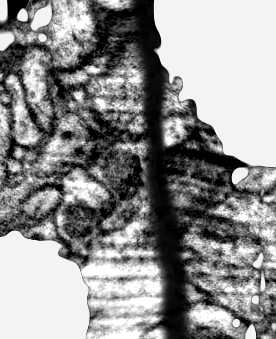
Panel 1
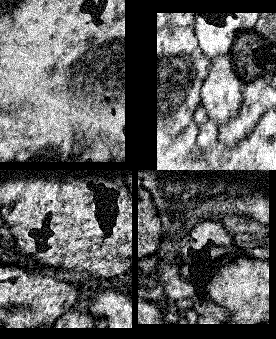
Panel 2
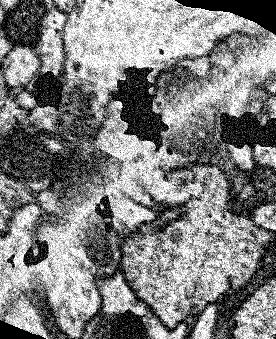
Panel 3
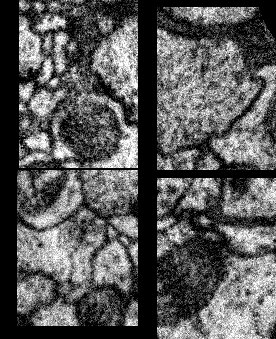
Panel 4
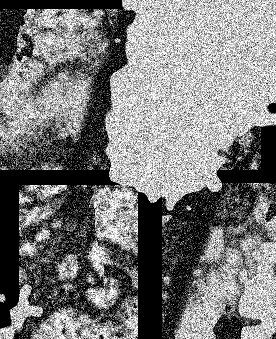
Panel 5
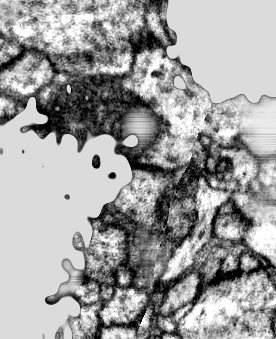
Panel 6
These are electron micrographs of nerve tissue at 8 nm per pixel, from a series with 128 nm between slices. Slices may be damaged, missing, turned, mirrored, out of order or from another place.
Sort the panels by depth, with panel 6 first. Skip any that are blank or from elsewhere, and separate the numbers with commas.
6, 1, 3, 2, 4, 5

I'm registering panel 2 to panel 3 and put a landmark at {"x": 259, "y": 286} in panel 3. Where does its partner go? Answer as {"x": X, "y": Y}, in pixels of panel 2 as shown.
{"x": 49, "y": 274}

